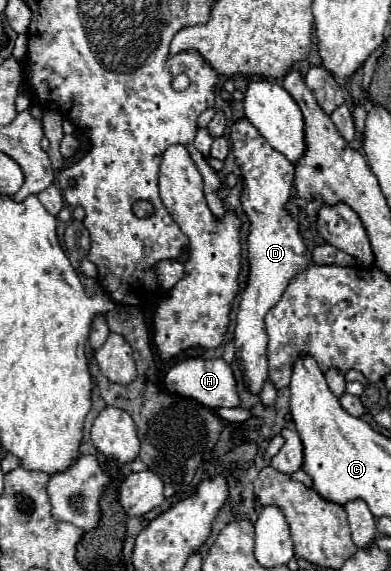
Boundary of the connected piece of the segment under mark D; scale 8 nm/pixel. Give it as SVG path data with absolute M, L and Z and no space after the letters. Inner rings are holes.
M240 118L232 124L230 144L236 164L242 170L244 178L242 196L240 196L242 208L252 222L248 234L250 276L236 316L234 346L236 346L236 362L244 374L248 390L252 394L260 394L268 378L268 364L266 364L268 336L264 328L264 316L282 298L282 292L290 282L290 278L308 266L308 256L306 256L306 244L298 232L298 222L284 208L292 192L294 164L286 160L282 152L274 150L246 118Z

